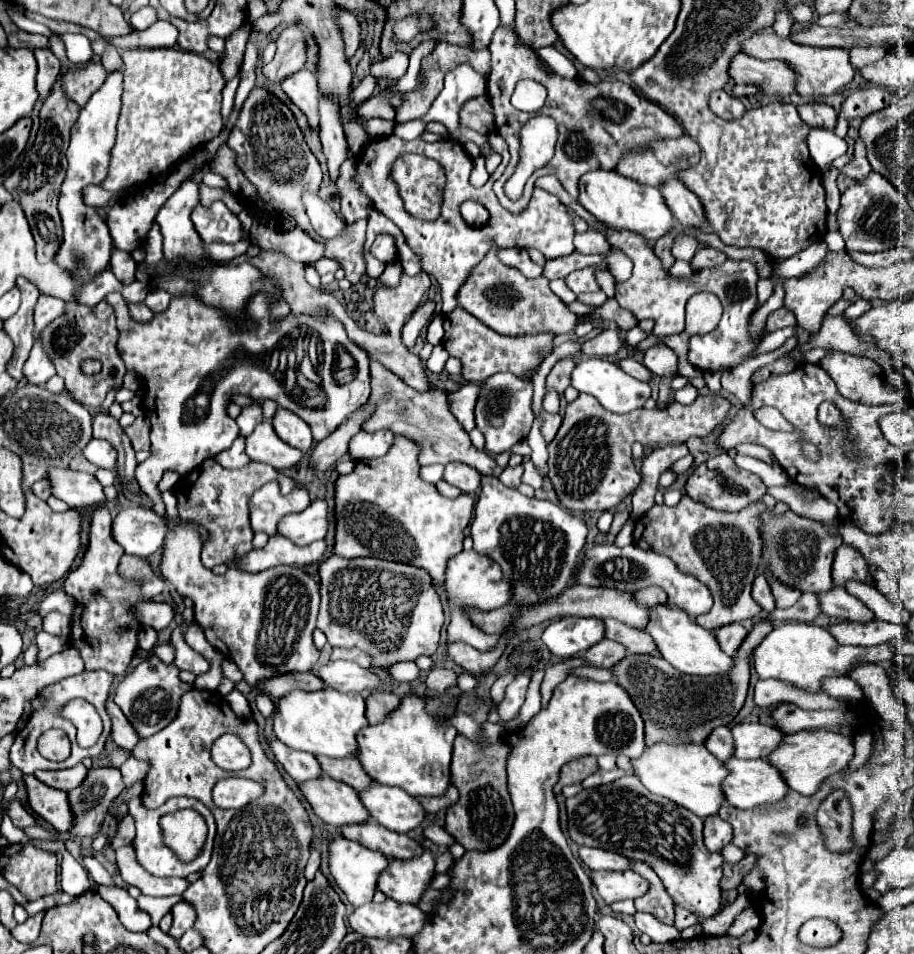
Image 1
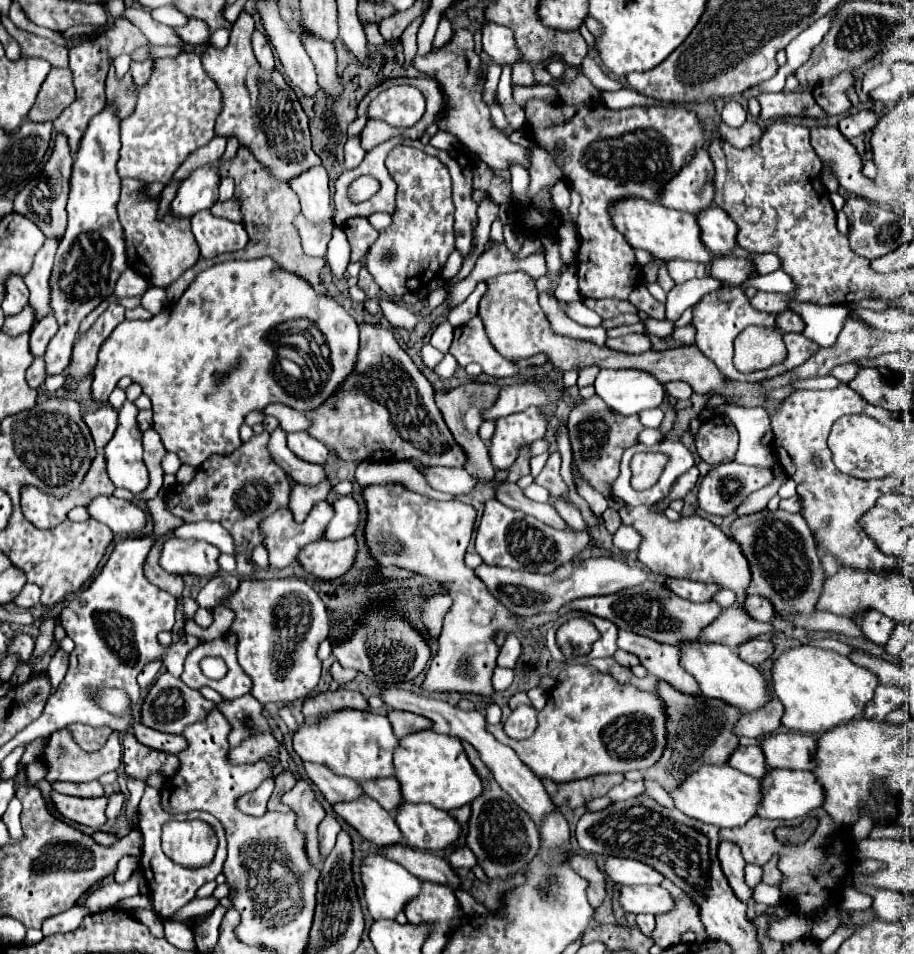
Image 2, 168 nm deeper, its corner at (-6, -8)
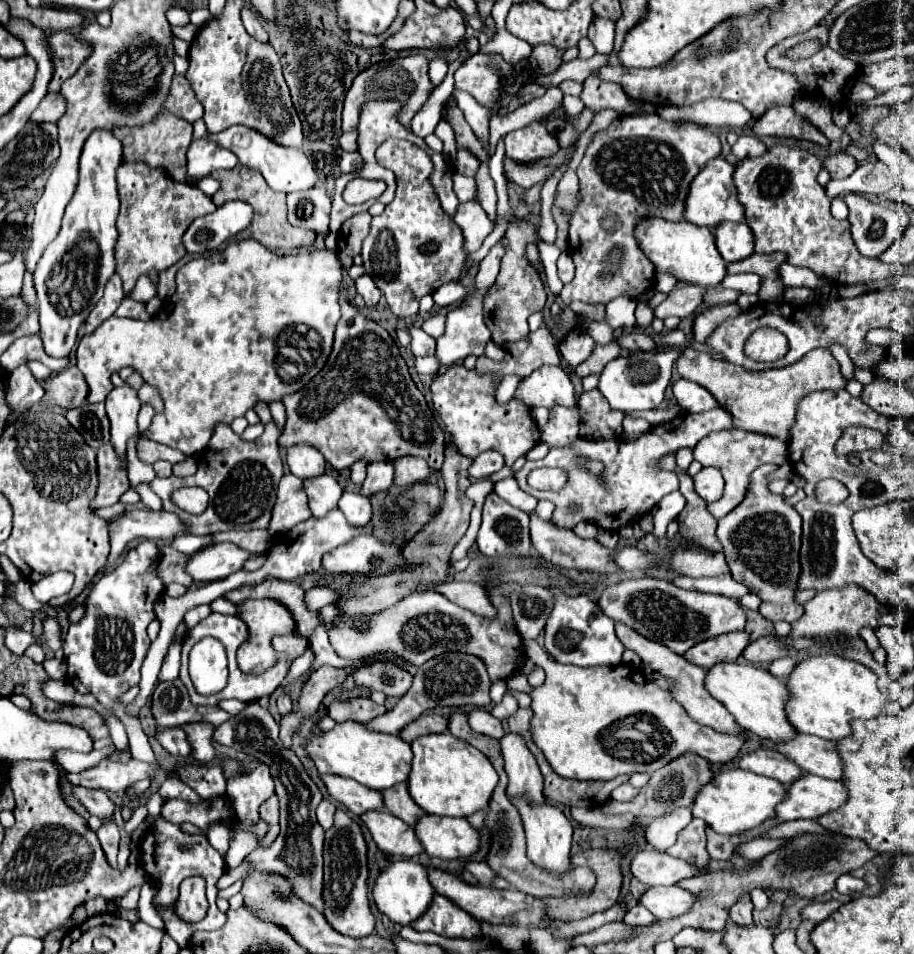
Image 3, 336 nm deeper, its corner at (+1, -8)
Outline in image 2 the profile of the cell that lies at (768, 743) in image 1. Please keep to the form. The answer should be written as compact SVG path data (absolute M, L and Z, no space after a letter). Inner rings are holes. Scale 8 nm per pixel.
M795 731L771 733L761 739L761 751L769 767L779 769L803 769L811 771L815 765L815 737L801 735Z

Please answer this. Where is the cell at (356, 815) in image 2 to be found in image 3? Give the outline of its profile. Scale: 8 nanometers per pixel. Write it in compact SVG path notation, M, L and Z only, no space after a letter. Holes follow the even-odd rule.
M370 811L362 815L362 821L366 823L376 845L384 853L406 857L406 859L418 857L420 853L424 853L424 847L418 841L414 827L406 825L402 819L394 817L392 813Z

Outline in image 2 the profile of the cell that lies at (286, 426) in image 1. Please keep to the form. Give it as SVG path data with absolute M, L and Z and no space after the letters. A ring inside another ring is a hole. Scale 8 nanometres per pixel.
M305 431L287 433L287 445L299 459L309 461L309 463L323 465L327 455L329 455L327 447L321 441L317 441L315 437L311 437L309 433L305 433Z

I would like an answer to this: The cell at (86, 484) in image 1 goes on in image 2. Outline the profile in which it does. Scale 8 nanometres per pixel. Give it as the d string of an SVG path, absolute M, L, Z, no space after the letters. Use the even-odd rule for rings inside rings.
M113 495L93 497L85 509L93 519L105 523L119 537L129 537L145 529L145 513L135 503L117 499Z

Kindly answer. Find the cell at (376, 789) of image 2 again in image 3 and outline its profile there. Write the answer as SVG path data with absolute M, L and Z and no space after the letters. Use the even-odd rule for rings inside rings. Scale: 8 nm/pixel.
M394 785L394 789L386 789L384 801L386 801L386 811L392 815L398 815L402 821L408 825L416 825L426 811L414 803L414 799L408 795L408 785Z

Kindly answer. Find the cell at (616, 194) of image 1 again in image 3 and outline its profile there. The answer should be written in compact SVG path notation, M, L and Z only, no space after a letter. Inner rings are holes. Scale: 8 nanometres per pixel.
M646 219L638 223L636 237L646 257L654 263L656 271L670 273L676 279L682 279L692 285L700 285L704 289L718 287L726 277L726 261L718 253L716 239L710 229L702 229L688 221L672 223L662 219Z

